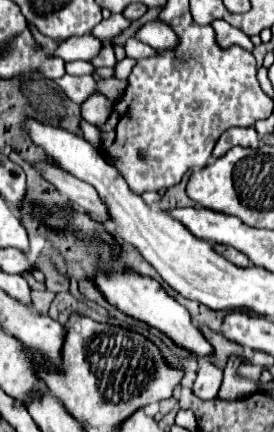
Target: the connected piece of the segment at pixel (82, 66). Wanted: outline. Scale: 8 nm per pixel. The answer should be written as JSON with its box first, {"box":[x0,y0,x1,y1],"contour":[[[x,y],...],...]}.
{"box":[66,62,96,74],"contour":[[[68,62],[66,64],[66,72],[68,74],[92,74],[96,68],[90,62]]]}

